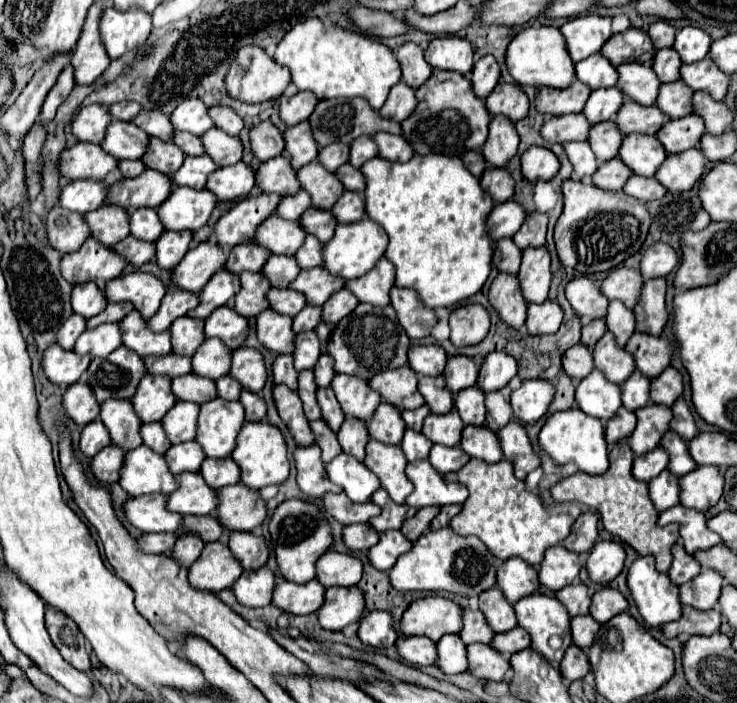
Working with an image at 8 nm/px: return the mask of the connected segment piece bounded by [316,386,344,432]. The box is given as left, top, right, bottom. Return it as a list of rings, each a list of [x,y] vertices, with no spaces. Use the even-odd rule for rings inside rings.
[[[318,388],[316,390],[316,400],[320,404],[320,410],[322,410],[322,418],[324,422],[332,428],[332,432],[338,432],[340,424],[344,422],[344,412],[340,410],[340,404],[332,392],[332,388]]]

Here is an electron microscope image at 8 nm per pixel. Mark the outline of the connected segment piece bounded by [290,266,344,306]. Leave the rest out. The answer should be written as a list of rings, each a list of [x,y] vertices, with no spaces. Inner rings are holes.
[[[312,268],[312,270],[302,270],[296,280],[290,284],[292,290],[302,292],[306,296],[308,304],[322,306],[334,292],[344,288],[344,280],[338,276],[332,276],[324,268]]]

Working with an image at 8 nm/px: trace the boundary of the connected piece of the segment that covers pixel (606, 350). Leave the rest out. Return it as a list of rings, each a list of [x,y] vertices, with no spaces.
[[[606,332],[592,350],[594,368],[604,372],[606,380],[612,384],[622,384],[628,380],[628,376],[634,372],[634,360],[632,354],[628,354],[624,348],[616,346],[614,336]]]

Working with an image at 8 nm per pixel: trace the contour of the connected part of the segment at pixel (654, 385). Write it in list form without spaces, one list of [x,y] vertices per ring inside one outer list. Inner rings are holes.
[[[672,366],[650,382],[650,400],[654,404],[672,406],[680,394],[682,394],[682,376]]]

